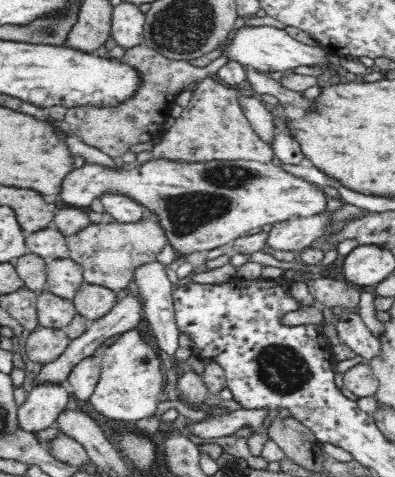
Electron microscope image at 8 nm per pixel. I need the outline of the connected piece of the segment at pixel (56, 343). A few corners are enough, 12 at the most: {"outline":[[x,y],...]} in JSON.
{"outline":[[39,325],[25,343],[30,360],[46,364],[70,344],[63,329]]}

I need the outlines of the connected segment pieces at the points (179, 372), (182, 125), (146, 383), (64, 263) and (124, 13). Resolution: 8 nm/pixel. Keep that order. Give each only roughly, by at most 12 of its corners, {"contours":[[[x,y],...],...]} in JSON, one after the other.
{"contours":[[[158,262],[136,270],[137,292],[156,344],[176,379],[190,371],[175,360],[178,328],[172,284]],[[202,79],[154,157],[270,163],[238,91]],[[136,329],[99,350],[94,410],[134,422],[156,412],[164,378]],[[70,258],[46,261],[46,290],[73,300],[87,277]],[[122,1],[113,6],[111,35],[126,51],[145,42],[145,14]]]}

